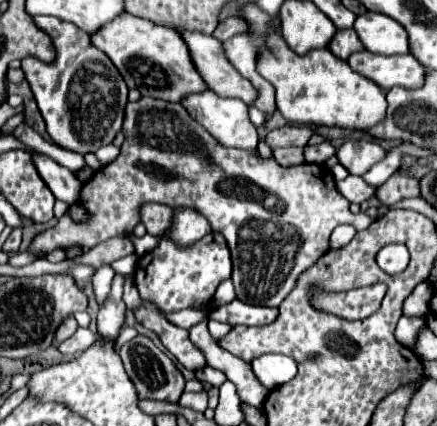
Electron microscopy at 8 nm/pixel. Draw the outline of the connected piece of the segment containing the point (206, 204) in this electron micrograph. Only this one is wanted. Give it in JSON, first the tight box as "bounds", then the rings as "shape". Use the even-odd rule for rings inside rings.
{"bounds":[28,97,372,307],"shape":[[[142,97],[134,103],[128,101],[122,133],[126,135],[126,141],[120,147],[120,155],[112,163],[98,169],[82,185],[78,205],[84,207],[86,219],[74,221],[70,213],[72,207],[68,207],[52,229],[46,229],[32,239],[28,253],[44,259],[54,249],[68,249],[74,245],[80,249],[90,249],[112,237],[128,237],[140,223],[140,205],[148,201],[164,203],[168,207],[186,205],[198,209],[210,221],[212,229],[226,237],[234,263],[232,281],[236,287],[236,297],[250,305],[278,307],[294,289],[298,277],[329,250],[331,233],[338,225],[349,223],[361,231],[372,223],[372,217],[364,212],[354,214],[350,211],[350,203],[338,193],[334,177],[324,165],[304,163],[302,167],[284,169],[274,159],[264,161],[250,151],[224,147],[198,121],[190,119],[190,113],[182,107],[182,103],[166,103],[152,97]]]}

